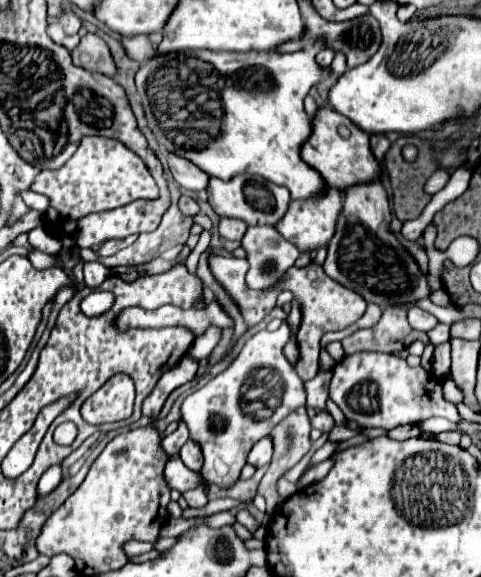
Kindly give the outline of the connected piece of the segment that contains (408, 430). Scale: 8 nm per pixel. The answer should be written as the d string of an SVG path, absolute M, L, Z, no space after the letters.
M401 425L401 427L395 427L391 429L387 435L393 437L393 439L409 439L409 437L417 437L421 431L417 425Z

